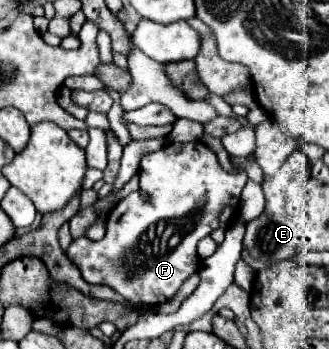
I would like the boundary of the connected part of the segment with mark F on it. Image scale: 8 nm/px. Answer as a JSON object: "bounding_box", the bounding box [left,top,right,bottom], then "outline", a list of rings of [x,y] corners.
{"bounding_box":[67,142,247,306],"outline":[[[169,142],[159,152],[147,154],[141,160],[139,168],[139,192],[149,194],[149,204],[141,200],[139,192],[131,192],[127,198],[117,202],[117,206],[107,216],[107,234],[93,242],[87,236],[77,238],[67,248],[67,256],[81,270],[81,276],[89,284],[107,284],[119,292],[125,300],[153,306],[163,304],[175,296],[187,276],[199,270],[201,258],[197,254],[197,244],[201,238],[209,236],[211,230],[221,226],[231,226],[233,216],[237,218],[239,196],[247,182],[247,174],[237,170],[235,174],[227,172],[217,156],[201,142]]]}

